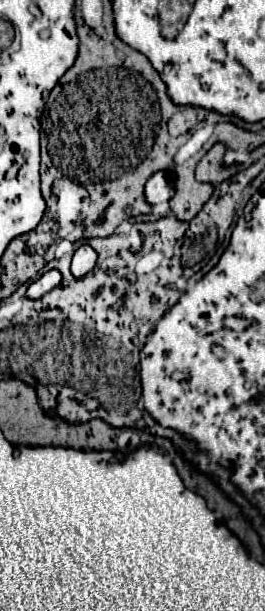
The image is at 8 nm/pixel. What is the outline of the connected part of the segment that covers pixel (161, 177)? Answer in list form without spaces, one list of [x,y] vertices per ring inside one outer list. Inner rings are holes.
[[[157,171],[145,185],[145,197],[151,205],[167,203],[175,195],[175,173],[173,171]]]

